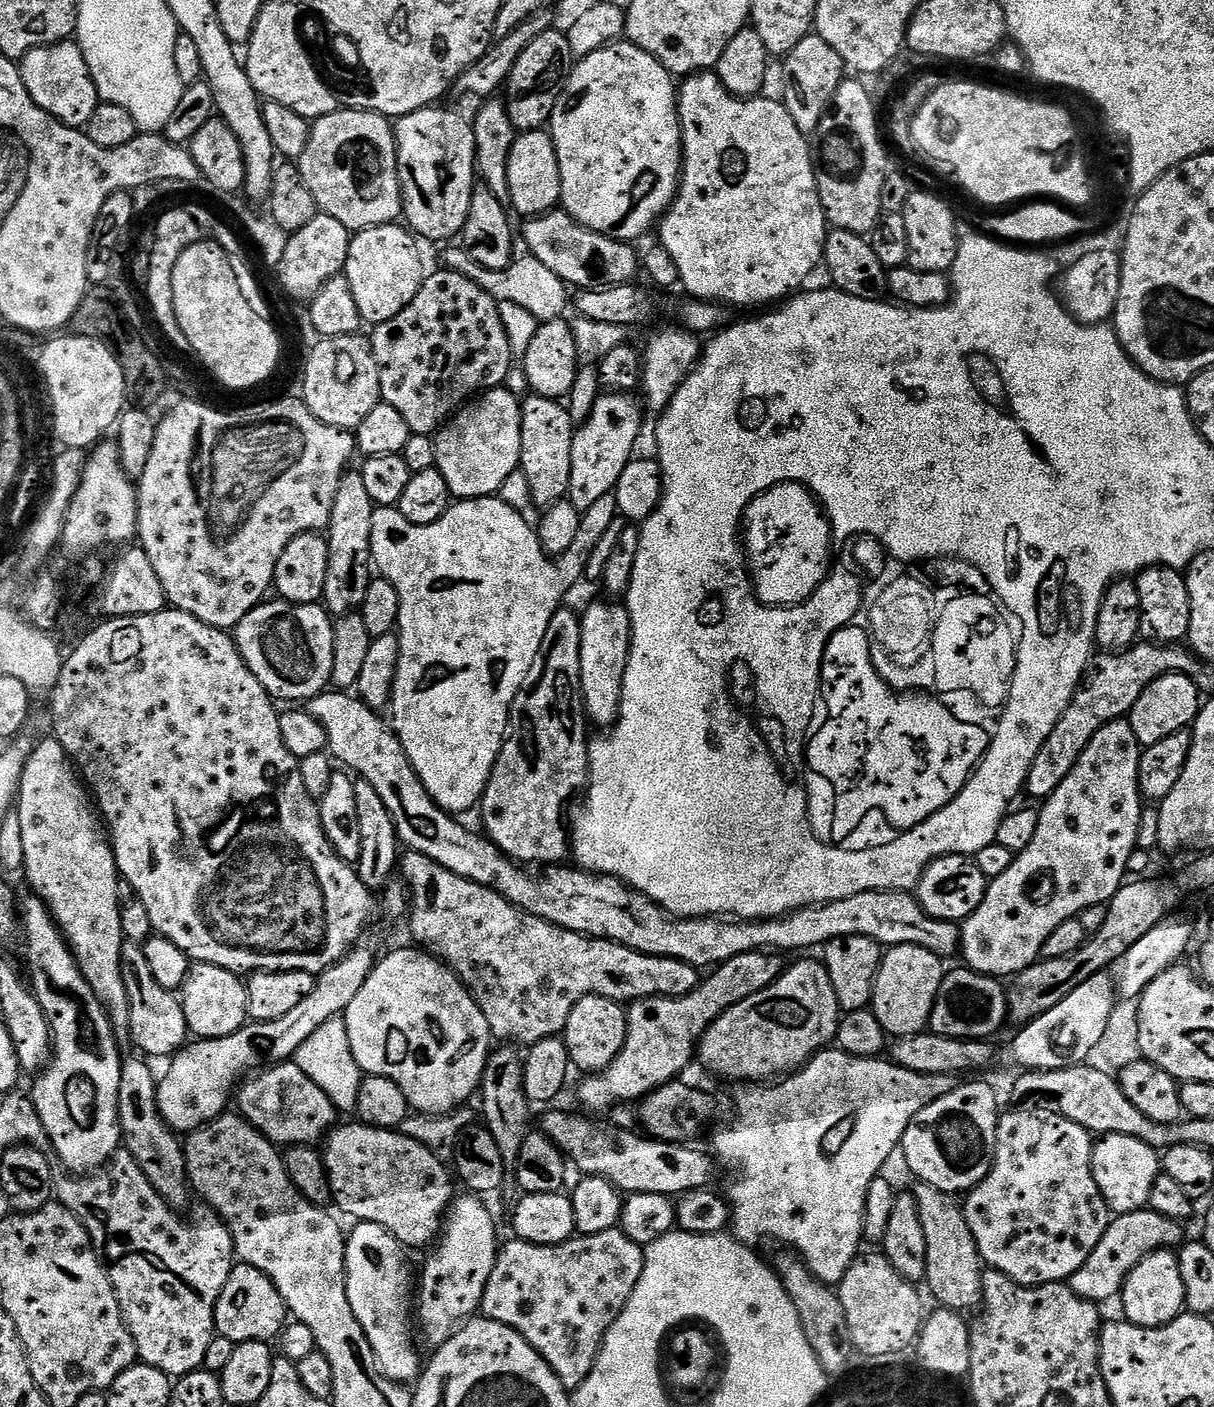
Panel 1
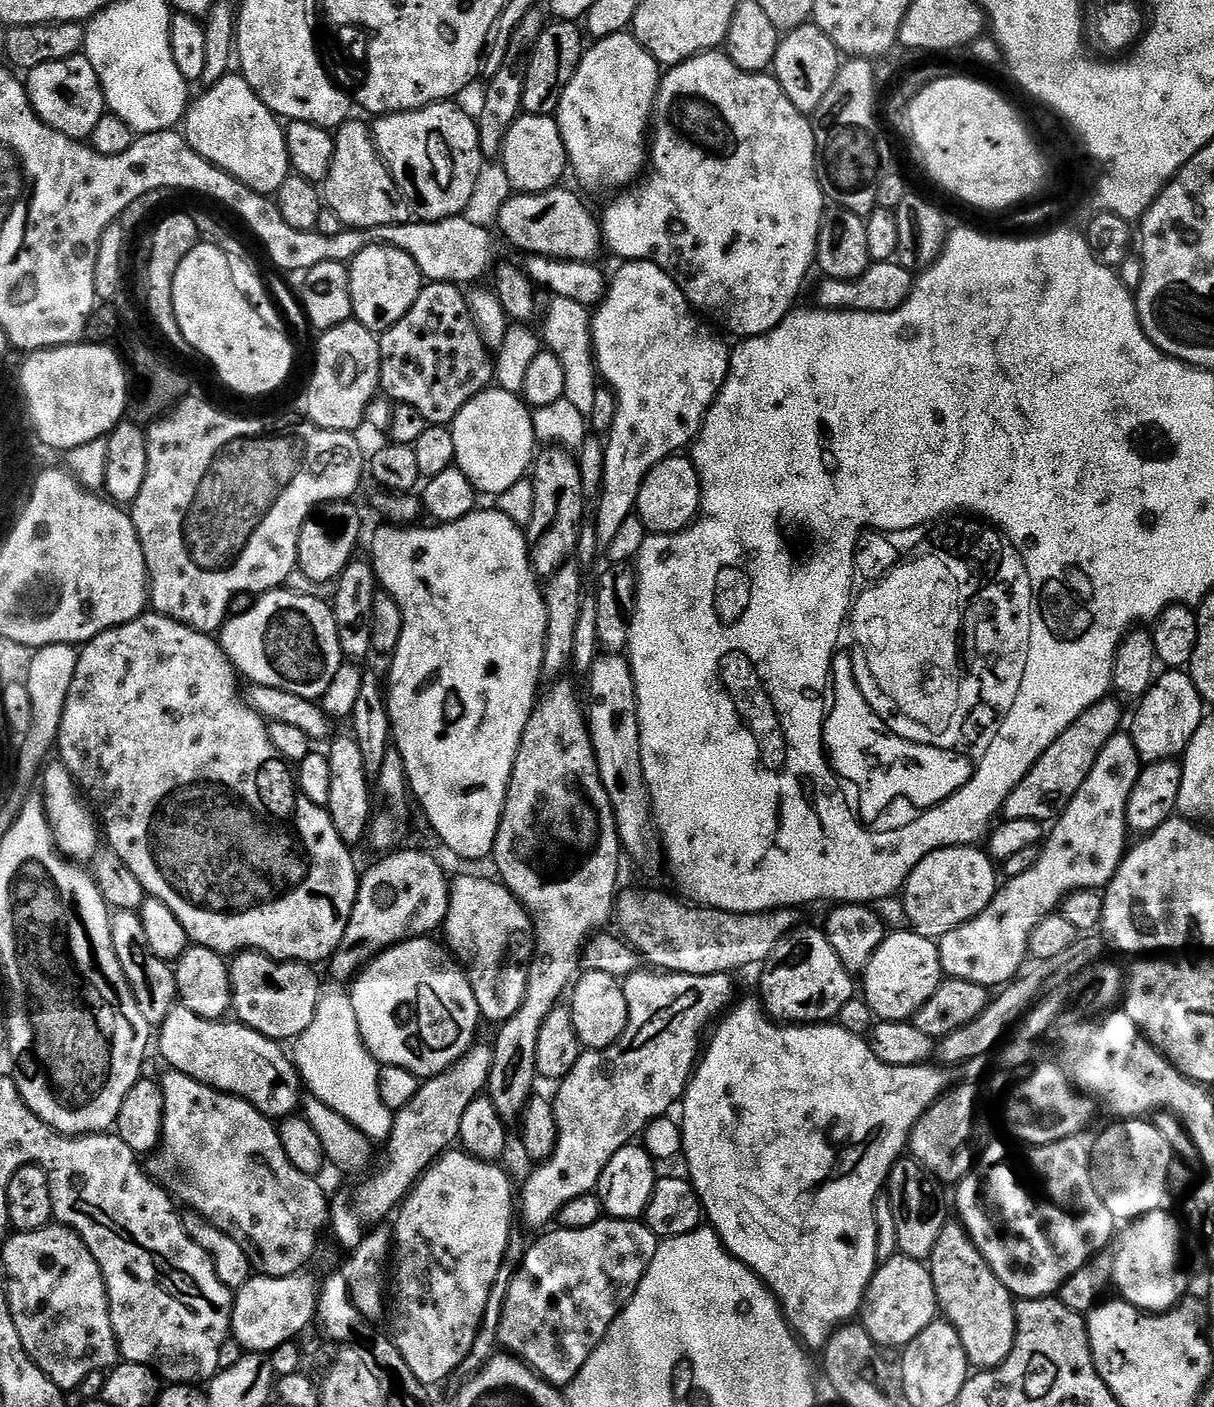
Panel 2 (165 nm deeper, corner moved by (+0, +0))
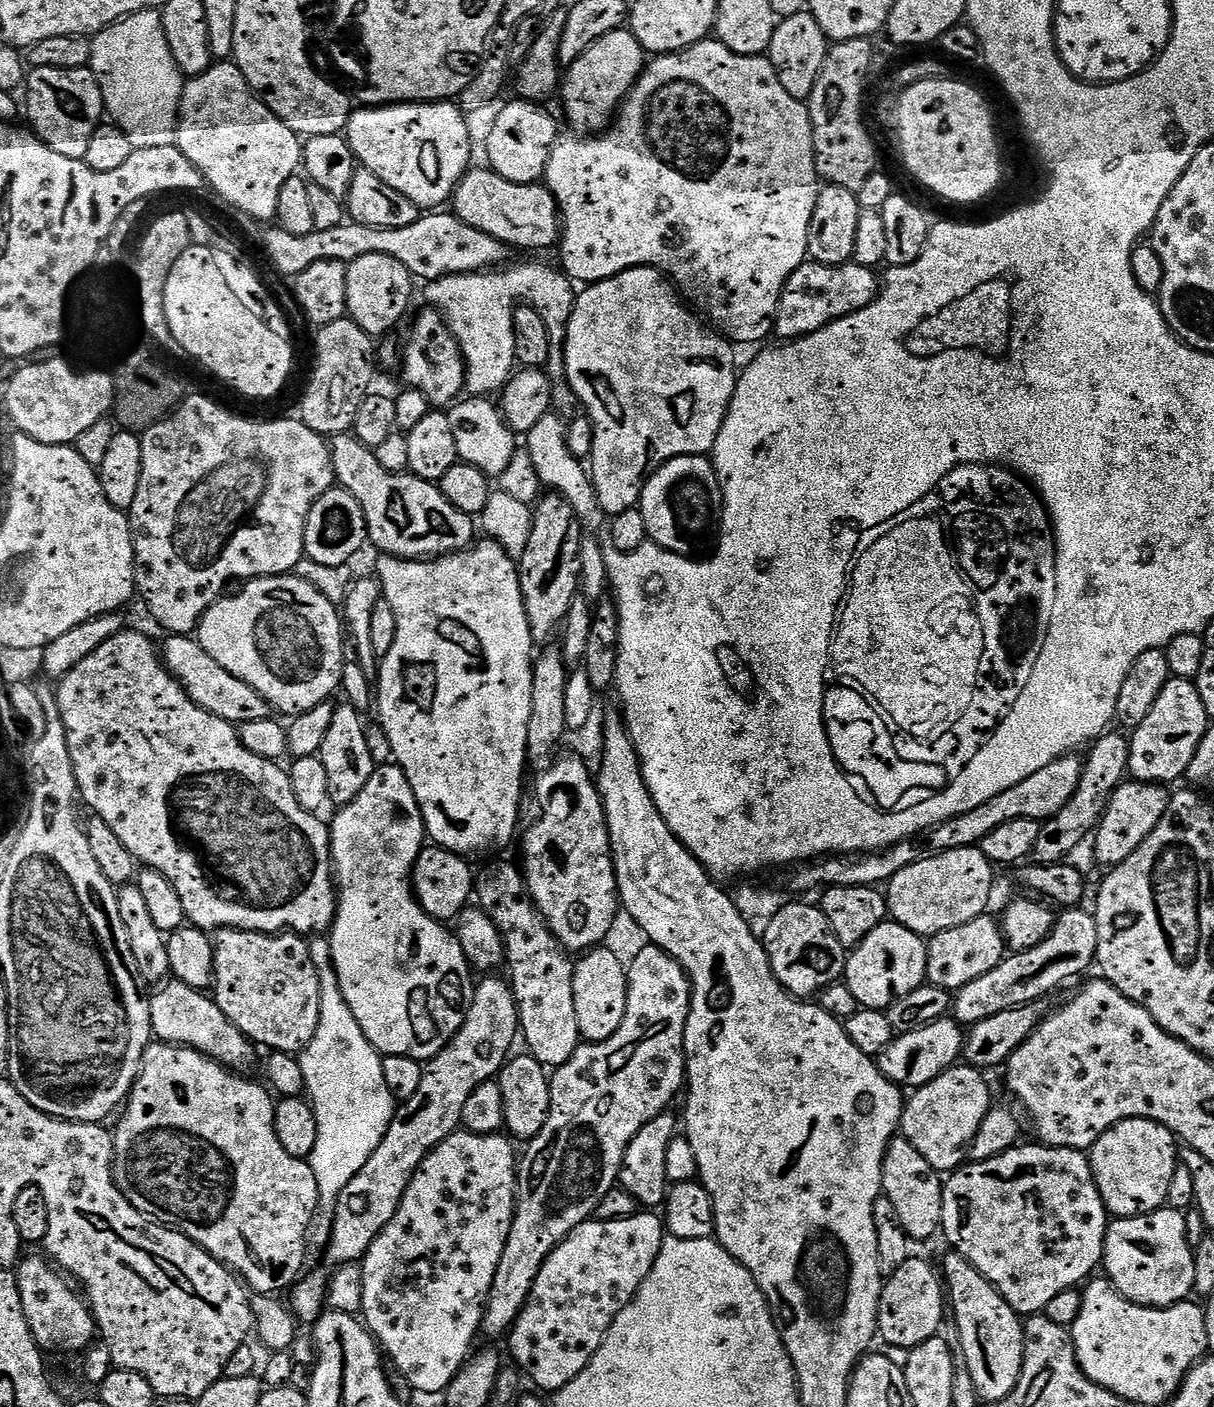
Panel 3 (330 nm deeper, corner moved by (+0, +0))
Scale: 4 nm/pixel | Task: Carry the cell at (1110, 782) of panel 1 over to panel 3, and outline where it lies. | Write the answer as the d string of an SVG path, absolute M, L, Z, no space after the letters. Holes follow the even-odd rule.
M985 914L966 922L962 926L954 926L945 932L931 937L927 941L928 945L928 979L927 983L947 988L949 990L959 990L988 974L994 970L1006 957L1006 945L1004 943L1004 933L1001 925L996 924Z

